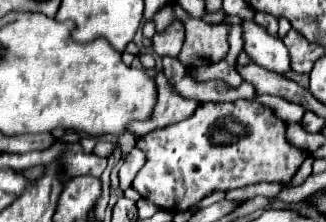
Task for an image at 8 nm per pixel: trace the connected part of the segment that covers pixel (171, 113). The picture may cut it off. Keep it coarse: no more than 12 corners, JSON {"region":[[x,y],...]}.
{"region":[[157,74],[159,100],[153,118],[133,122],[127,130],[137,138],[151,130],[189,118],[199,106],[169,88]]}

